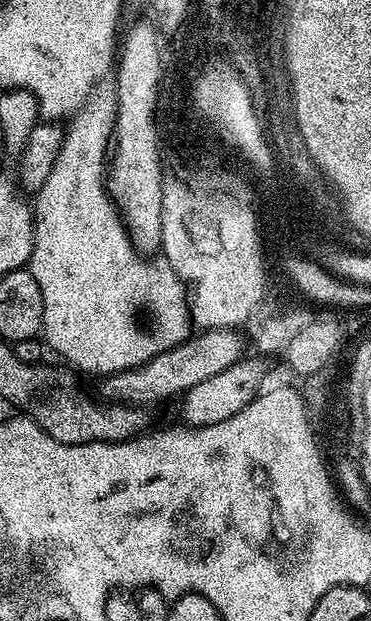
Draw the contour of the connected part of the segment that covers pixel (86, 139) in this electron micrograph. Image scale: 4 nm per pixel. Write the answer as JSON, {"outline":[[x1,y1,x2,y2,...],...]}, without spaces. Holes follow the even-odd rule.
{"outline":[[113,107,86,108,83,112,75,114,70,129,68,127,65,129,62,149,56,158,52,174,48,174,44,186,36,193,36,199,32,204,34,209,34,245,32,246,28,271,32,278,36,278,36,286,40,286,40,294,44,298,41,335,44,337,51,353,52,351,59,352,68,363,75,364,82,372,91,372,95,378,111,376,117,372,127,372,129,368,138,368,142,364,147,364,153,356,158,356,161,352,166,352,169,348,184,343,192,335,188,292,183,281,174,275,169,264,165,262,157,264,156,261,150,260,154,258,147,258,139,249,134,247,134,243,130,241,130,236,126,233,126,226,122,222,122,217,118,215,118,210,114,207,114,201,111,200,109,192,106,191,108,149,111,147,114,134,114,114,115,109],[142,311,150,312,150,325,147,328,141,328,138,325,138,312]]}

